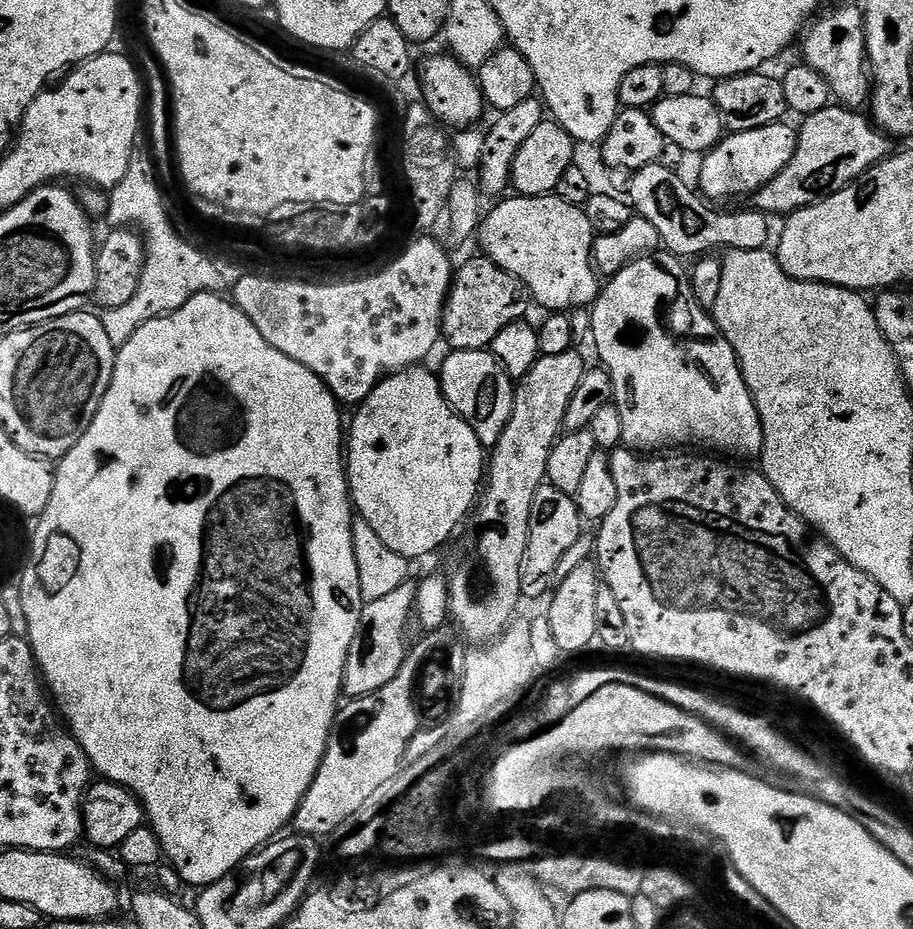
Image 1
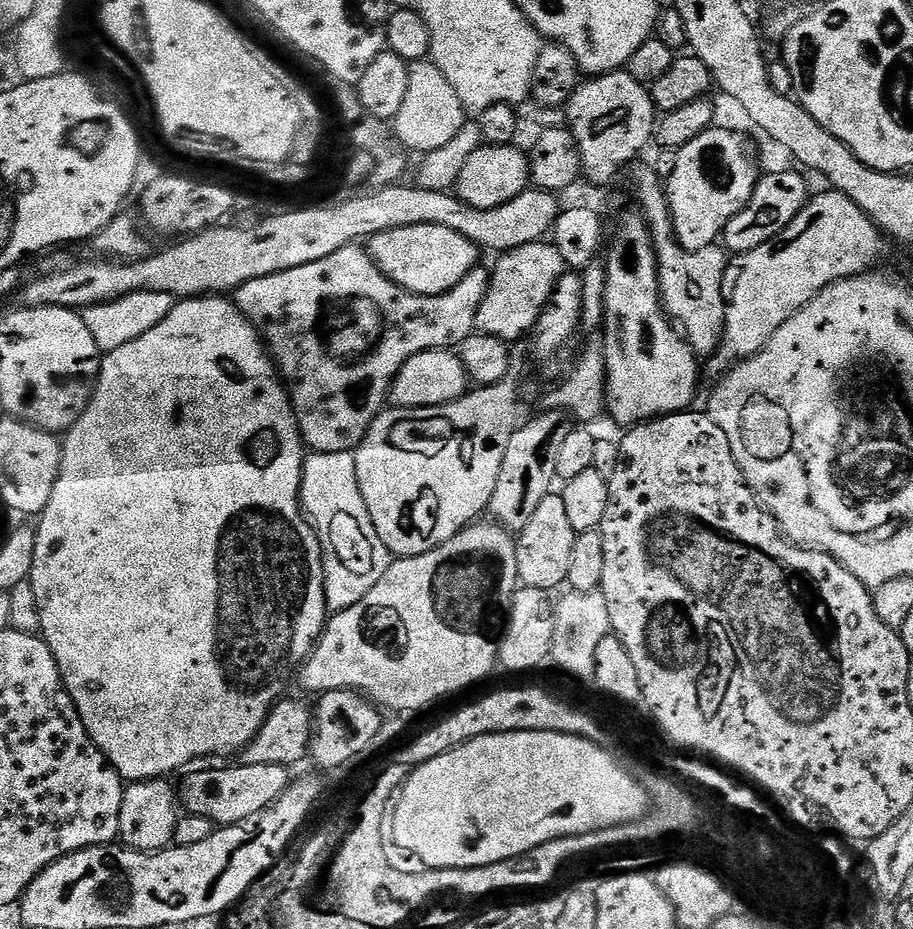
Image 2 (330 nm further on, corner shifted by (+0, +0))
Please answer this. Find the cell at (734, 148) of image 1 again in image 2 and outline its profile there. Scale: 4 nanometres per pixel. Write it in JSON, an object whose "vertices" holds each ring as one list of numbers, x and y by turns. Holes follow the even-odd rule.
{"vertices":[[713,126,698,134,694,142,686,142,676,152,674,174,666,177,677,242,691,252,715,245,730,218,750,202,757,179,756,160,748,153,748,140,742,133]]}

